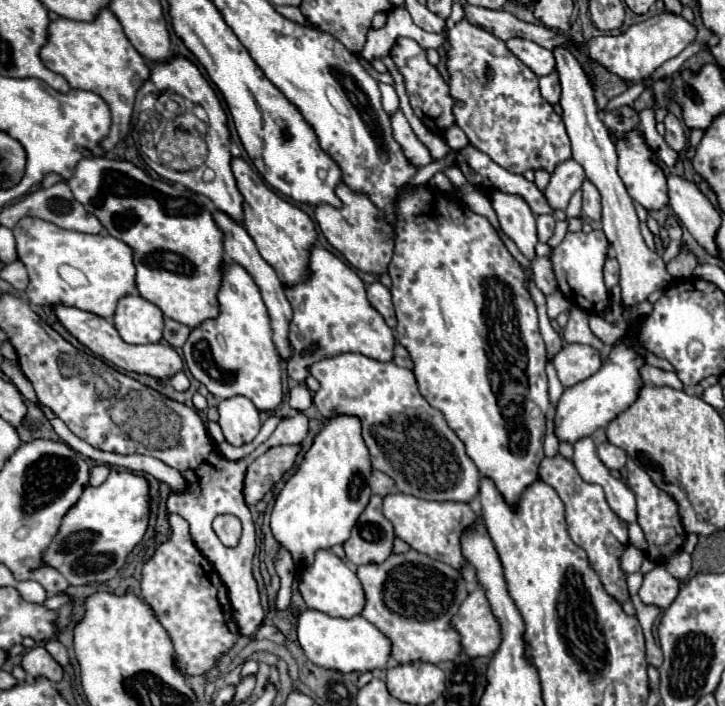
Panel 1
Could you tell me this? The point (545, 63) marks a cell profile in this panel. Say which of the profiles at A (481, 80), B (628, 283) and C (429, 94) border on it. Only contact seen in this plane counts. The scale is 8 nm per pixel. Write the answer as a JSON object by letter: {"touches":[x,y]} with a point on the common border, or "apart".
{"A":{"touches":[521,60]},"B":{"touches":[555,60]},"C":"apart"}

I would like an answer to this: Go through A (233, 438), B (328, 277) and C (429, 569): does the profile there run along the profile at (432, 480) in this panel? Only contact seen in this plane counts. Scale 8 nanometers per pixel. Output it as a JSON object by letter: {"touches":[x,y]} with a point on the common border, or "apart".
{"A":"apart","B":{"touches":[348,352]},"C":"apart"}

